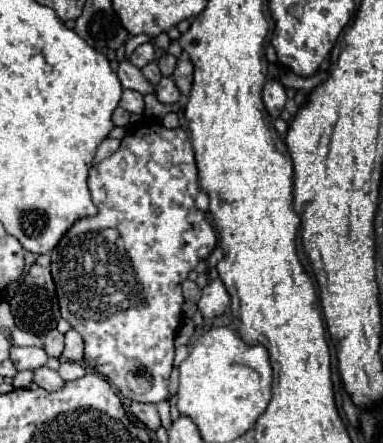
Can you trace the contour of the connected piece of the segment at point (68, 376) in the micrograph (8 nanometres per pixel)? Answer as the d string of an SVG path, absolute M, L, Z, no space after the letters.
M61 361L61 367L59 367L59 375L65 379L65 381L73 381L73 379L79 379L87 373L87 369L81 365L81 363L73 363L73 361Z

